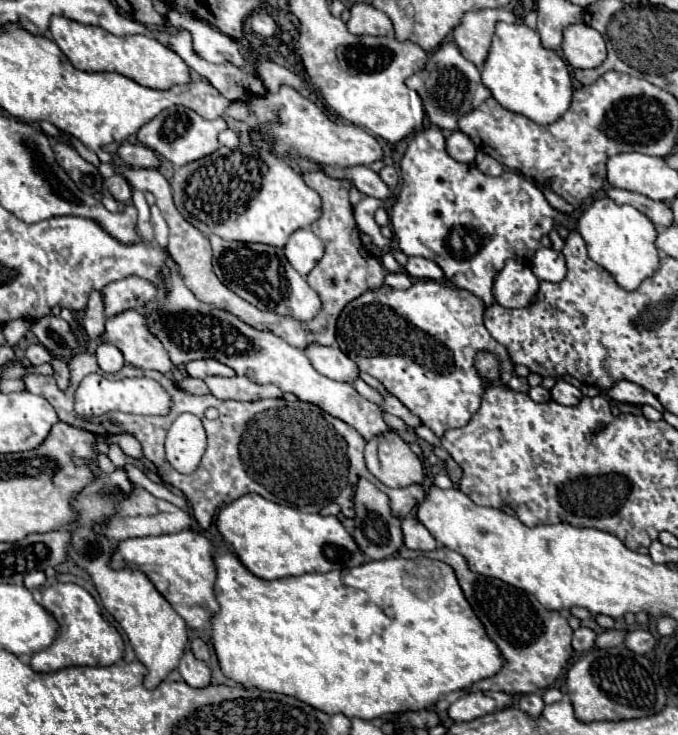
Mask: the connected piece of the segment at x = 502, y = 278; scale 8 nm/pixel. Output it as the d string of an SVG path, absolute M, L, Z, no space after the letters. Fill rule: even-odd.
M508 261L494 279L494 299L502 307L524 307L534 301L538 291L538 279L528 265Z

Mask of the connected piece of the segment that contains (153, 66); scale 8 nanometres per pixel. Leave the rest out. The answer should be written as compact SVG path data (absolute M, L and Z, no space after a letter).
M66 17L50 19L50 33L62 53L70 59L70 63L80 71L114 71L134 79L136 83L152 89L170 89L178 83L190 81L190 69L172 49L162 45L160 41L146 35L112 35L102 27L90 27L76 23Z

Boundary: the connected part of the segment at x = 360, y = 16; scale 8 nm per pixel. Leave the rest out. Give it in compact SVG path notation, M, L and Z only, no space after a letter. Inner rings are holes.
M356 3L350 9L352 17L348 21L348 29L354 35L376 35L382 37L392 29L390 17L386 17L382 11L374 9L368 3Z

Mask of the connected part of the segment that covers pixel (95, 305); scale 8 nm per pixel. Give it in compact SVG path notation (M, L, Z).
M94 291L94 293L90 295L88 307L86 307L86 311L84 311L84 315L82 315L80 319L82 319L84 331L88 333L90 339L96 339L96 337L102 335L106 317L104 317L104 303L102 303L102 297L100 297L98 291Z

